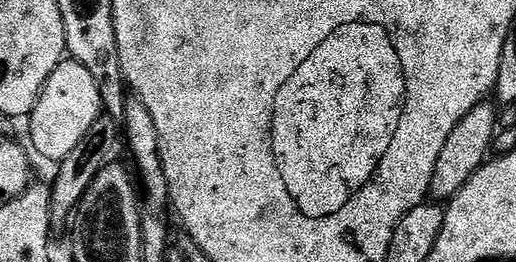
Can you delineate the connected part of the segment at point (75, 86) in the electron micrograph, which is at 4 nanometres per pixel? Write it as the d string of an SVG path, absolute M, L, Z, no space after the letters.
M72 58L66 59L47 78L41 91L41 97L27 117L29 123L29 140L33 143L32 151L45 160L60 162L87 138L87 130L95 126L95 122L103 115L99 86L95 86L95 78L84 66L79 66Z

